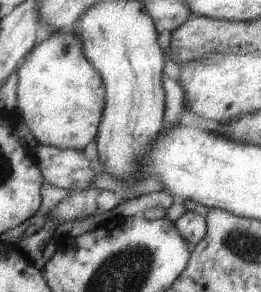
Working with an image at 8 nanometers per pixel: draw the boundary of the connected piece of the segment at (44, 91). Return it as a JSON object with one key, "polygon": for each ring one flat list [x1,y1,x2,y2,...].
{"polygon":[[71,30,66,31,54,31,45,41,41,41,41,43,37,43,37,45,33,46,33,49,30,51,23,64,18,66,17,69,17,77,18,77,18,85,17,85,17,100,16,100,16,111,18,117,22,118,24,122,29,127,31,133,34,135,36,141,39,144,60,147,61,149,76,149,77,151,85,151,85,147,96,138,96,135,99,131,99,124,103,119,103,111,105,111,105,85,103,83,103,79,101,74,85,59,85,55,83,55,83,43,81,43,81,39,77,37]]}

